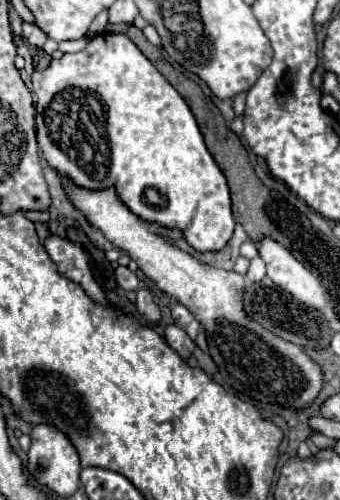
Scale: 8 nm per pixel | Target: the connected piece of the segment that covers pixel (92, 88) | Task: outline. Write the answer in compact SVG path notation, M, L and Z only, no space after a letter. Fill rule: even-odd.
M100 34L94 36L88 46L76 54L64 54L60 60L52 60L50 66L42 72L34 72L32 74L32 84L34 84L34 96L36 96L36 136L38 136L38 144L46 156L48 166L58 172L60 176L68 176L72 178L78 186L84 188L92 188L92 190L102 190L108 186L116 186L122 202L142 220L148 222L156 222L168 228L178 228L184 232L188 244L192 248L196 248L198 252L208 252L208 250L222 250L226 246L226 242L230 240L232 232L234 232L234 216L232 216L232 208L230 208L230 192L228 192L228 184L226 178L222 174L222 170L216 166L214 158L210 156L204 138L198 130L198 124L188 108L188 104L184 102L184 98L178 94L176 88L172 88L172 84L154 68L154 64L138 50L138 46L126 36L126 34ZM148 188L156 188L160 192L160 196L144 196L144 192Z

